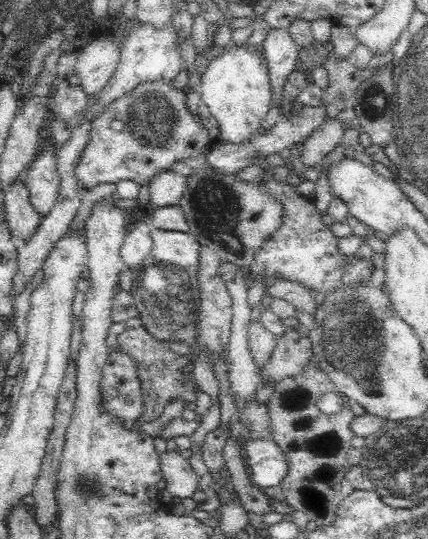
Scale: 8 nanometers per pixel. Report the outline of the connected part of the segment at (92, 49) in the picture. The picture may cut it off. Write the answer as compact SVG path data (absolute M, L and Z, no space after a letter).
M112 36L96 38L90 44L81 44L77 56L76 76L86 97L98 94L112 79L121 55Z

